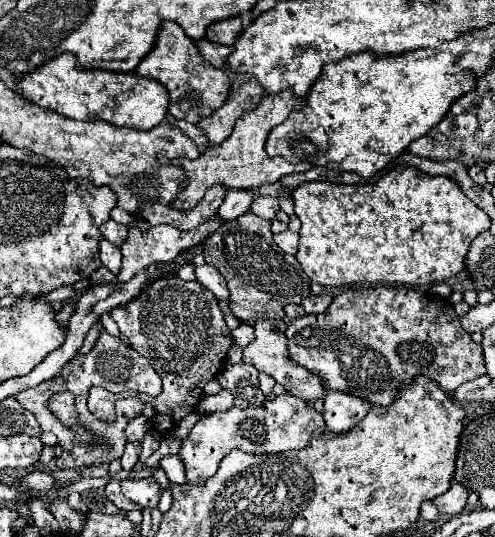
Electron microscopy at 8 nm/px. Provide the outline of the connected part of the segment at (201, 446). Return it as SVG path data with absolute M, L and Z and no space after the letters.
M282 394L276 396L274 402L266 400L256 408L240 410L234 406L222 414L202 416L190 430L188 438L182 442L178 456L186 468L186 482L204 484L210 476L216 474L220 460L236 448L248 454L278 454L286 450L302 450L310 438L324 432L326 426L320 412L316 412L308 402L298 400L296 396Z

